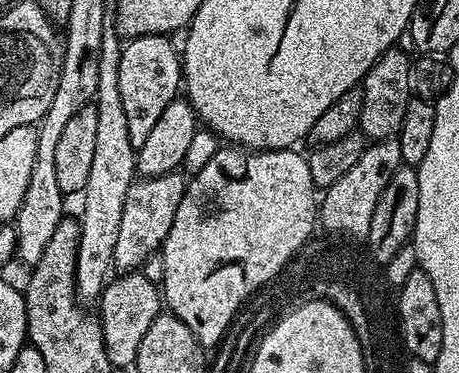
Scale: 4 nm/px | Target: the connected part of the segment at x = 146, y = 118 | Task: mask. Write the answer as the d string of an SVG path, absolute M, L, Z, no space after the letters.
M152 33L126 40L123 45L122 58L119 59L119 94L123 99L124 114L127 115L131 147L135 150L143 147L167 103L178 100L183 85L179 49L169 41L172 40L168 36Z

